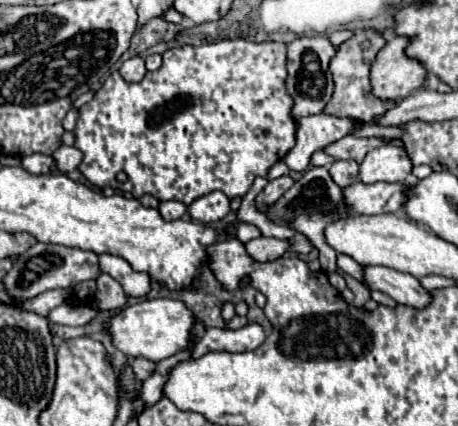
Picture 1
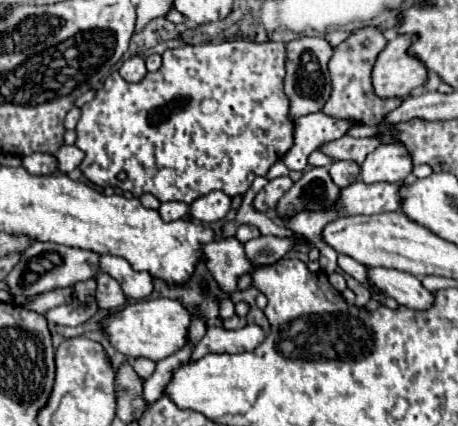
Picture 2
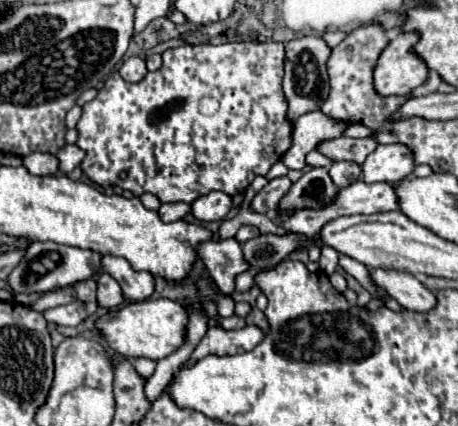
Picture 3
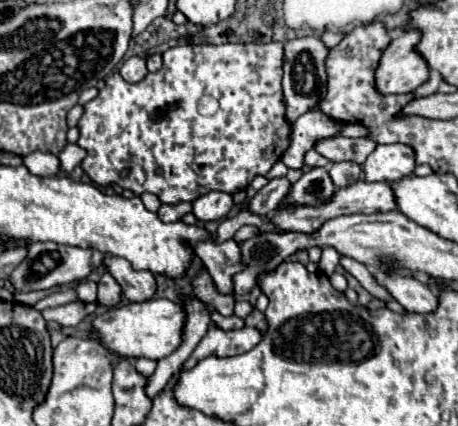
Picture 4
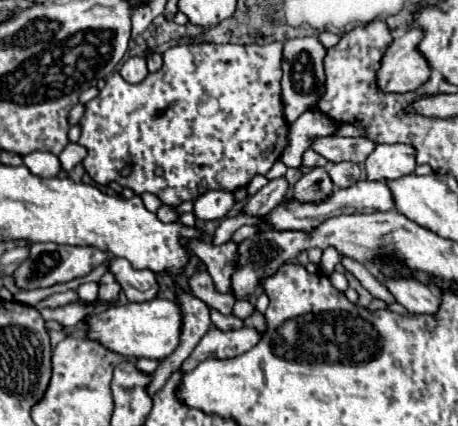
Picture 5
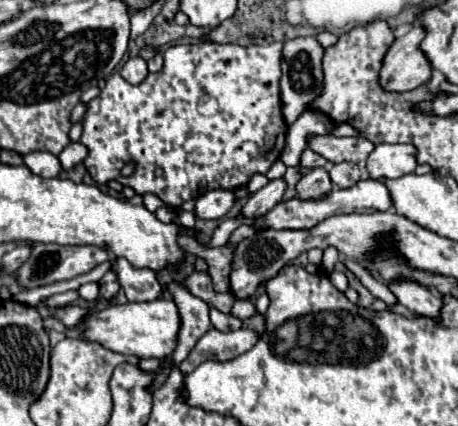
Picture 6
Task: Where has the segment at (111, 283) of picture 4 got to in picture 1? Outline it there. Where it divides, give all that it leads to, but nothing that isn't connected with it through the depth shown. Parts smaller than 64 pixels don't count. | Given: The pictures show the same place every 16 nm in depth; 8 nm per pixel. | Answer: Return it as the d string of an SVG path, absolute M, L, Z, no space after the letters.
M101 273L96 280L95 298L100 310L112 312L126 306L126 292L112 276Z

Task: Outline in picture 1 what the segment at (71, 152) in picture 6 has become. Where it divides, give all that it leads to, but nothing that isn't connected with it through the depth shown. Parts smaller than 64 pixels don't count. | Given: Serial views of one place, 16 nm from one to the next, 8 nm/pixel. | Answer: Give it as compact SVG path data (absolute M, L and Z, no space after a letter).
M60 146L54 154L52 154L54 162L56 162L56 168L64 174L72 172L78 168L78 164L82 162L82 152L74 146Z

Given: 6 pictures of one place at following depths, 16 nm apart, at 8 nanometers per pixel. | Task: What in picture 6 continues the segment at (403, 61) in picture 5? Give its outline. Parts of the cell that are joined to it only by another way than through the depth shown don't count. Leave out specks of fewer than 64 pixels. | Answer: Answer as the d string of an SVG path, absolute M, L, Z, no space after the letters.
M412 26L408 34L396 38L388 48L378 72L380 86L386 92L410 92L430 80L430 64L420 52L424 30Z

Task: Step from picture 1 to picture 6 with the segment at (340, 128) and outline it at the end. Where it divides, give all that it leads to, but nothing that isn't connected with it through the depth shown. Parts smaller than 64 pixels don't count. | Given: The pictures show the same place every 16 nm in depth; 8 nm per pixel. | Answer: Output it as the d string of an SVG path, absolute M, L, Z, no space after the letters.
M318 110L304 112L294 124L288 128L288 144L280 156L286 166L300 166L302 152L310 146L310 138L328 136L334 130L334 122Z

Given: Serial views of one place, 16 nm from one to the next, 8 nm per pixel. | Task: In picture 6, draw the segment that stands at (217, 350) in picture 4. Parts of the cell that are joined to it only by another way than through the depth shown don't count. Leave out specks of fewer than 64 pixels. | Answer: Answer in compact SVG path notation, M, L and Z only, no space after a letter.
M210 328L194 346L190 356L180 364L182 372L192 372L204 360L230 360L248 352L258 342L258 334L250 328L240 328L232 332L220 332Z

